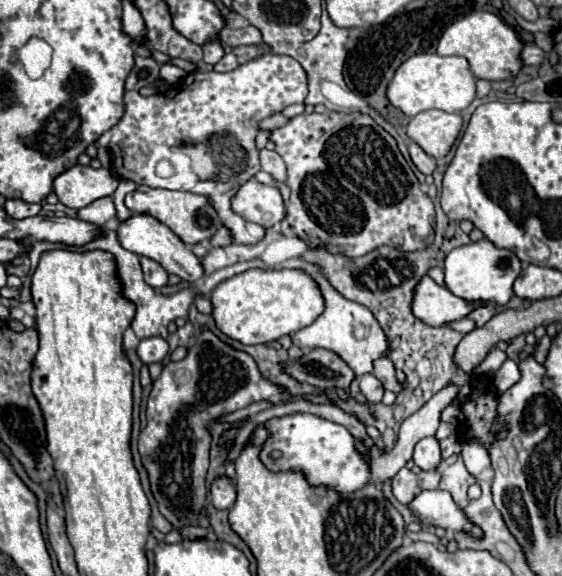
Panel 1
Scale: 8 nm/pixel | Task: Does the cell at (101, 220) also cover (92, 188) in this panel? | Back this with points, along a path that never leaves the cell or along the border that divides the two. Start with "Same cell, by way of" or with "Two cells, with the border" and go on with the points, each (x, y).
Two cells, with the border (78, 211), (81, 210), (81, 208), (89, 207), (89, 204), (92, 204), (95, 200), (113, 197)

